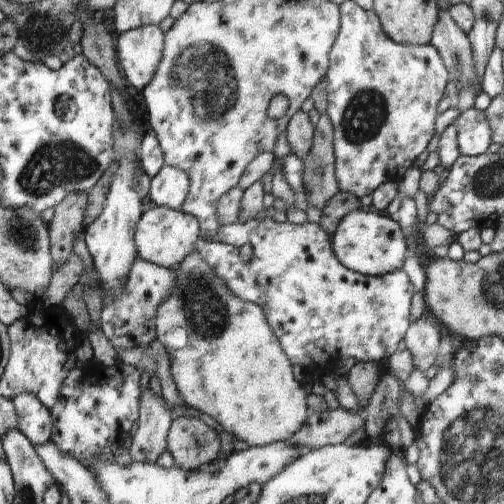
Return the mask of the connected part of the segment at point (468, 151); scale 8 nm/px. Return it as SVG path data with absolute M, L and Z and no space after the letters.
M472 107L462 112L455 122L461 155L476 157L486 153L492 144L492 130L485 112Z

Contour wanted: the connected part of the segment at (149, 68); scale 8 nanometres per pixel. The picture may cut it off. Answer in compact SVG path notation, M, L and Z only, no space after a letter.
M158 25L122 32L118 37L117 62L129 87L142 92L153 82L158 64L162 62L162 50L166 34Z

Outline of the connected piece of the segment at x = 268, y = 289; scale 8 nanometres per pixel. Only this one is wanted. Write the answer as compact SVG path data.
M266 216L266 218L254 218L250 222L250 247L253 251L253 256L250 260L243 260L240 256L239 248L230 246L230 244L224 244L224 242L210 241L210 242L201 242L200 243L200 256L204 262L208 262L214 272L224 278L228 290L238 296L241 300L250 302L260 306L264 316L266 316L266 321L272 332L278 338L282 350L286 356L290 358L290 363L292 366L300 366L302 370L308 371L318 377L324 376L325 373L334 373L336 375L336 368L338 368L338 363L341 359L354 358L354 360L359 362L369 362L373 359L382 361L391 355L394 355L398 351L399 342L404 339L406 332L411 324L410 319L410 310L412 308L412 298L415 294L414 286L408 278L408 274L404 270L394 270L394 272L387 273L383 276L371 276L371 275L362 275L352 270L348 270L340 264L336 256L332 252L330 246L329 235L320 228L319 224L304 222L304 224L292 224L292 222L276 222L272 216Z

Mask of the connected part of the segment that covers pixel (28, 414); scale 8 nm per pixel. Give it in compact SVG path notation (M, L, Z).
M23 391L14 399L18 416L18 431L24 433L32 444L46 444L53 438L53 414L37 395Z

